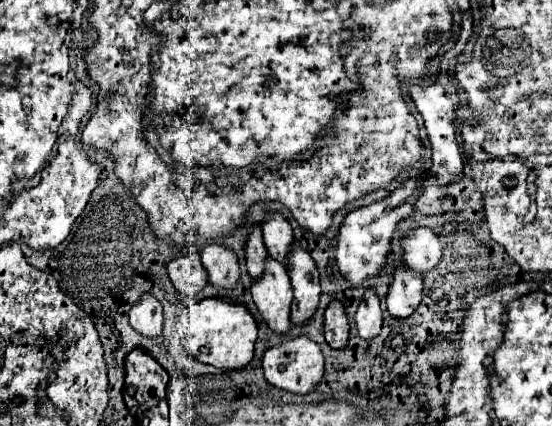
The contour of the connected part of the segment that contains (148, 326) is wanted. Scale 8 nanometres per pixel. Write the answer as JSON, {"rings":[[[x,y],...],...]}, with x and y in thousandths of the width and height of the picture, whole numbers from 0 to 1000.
{"rings":[[[259,688],[234,730],[234,758],[245,777],[284,791],[295,777],[295,716],[277,688]]]}

